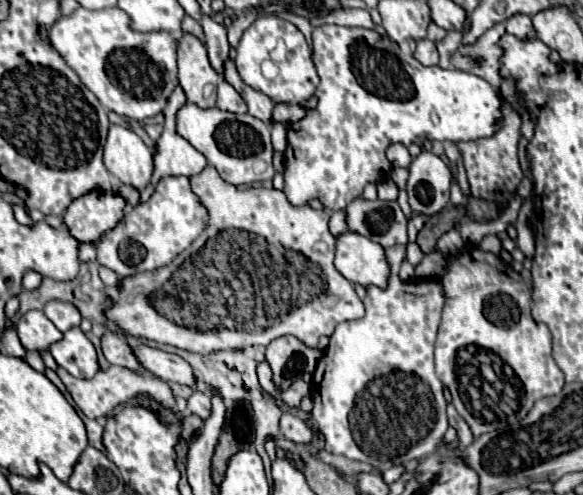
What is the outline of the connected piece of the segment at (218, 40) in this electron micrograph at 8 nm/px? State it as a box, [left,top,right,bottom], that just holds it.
[201,16,229,76]

